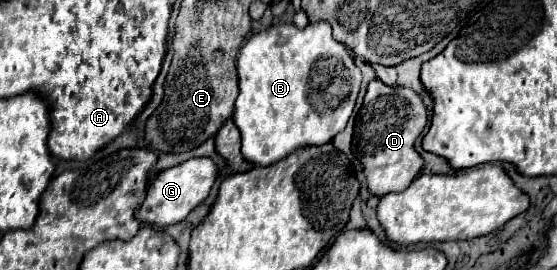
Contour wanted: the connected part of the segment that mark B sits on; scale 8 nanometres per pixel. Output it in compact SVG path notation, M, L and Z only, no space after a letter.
M327 22L307 24L305 28L297 28L295 24L275 24L255 34L239 50L237 70L241 92L235 102L233 122L241 132L243 158L255 166L275 164L297 148L331 142L345 128L361 86L361 70L355 66L347 48L333 40Z

